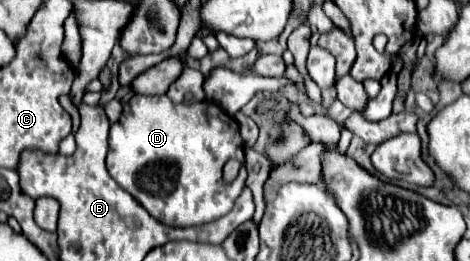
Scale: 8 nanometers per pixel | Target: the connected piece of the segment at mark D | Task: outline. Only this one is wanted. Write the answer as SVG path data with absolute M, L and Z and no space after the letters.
M136 94L124 104L124 112L118 122L110 126L108 136L108 174L130 194L134 196L158 222L166 226L200 226L228 214L244 188L246 168L242 166L238 176L232 182L224 182L222 168L224 164L236 158L244 164L244 144L238 132L238 122L222 112L214 102L198 104L174 104L166 96L144 96Z

